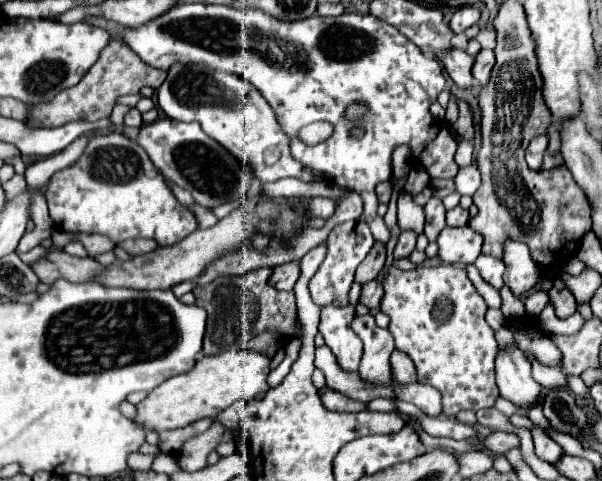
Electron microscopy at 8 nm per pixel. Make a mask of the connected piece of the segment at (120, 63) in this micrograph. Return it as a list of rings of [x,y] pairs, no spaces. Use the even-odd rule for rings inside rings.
[[[110,40],[110,44],[102,50],[102,54],[100,54],[98,62],[92,66],[92,70],[74,88],[62,90],[60,94],[54,96],[52,102],[46,102],[42,106],[30,106],[32,120],[28,124],[30,126],[44,124],[46,128],[54,128],[54,126],[62,126],[72,120],[94,122],[100,118],[108,118],[118,96],[138,94],[142,86],[150,86],[156,90],[164,78],[166,78],[164,70],[144,64],[124,42]]]

